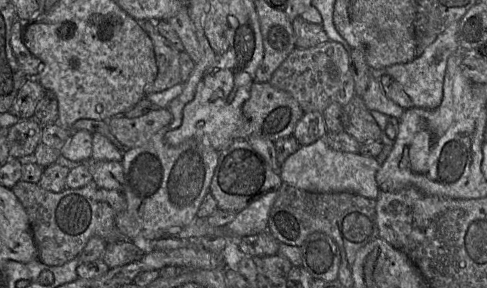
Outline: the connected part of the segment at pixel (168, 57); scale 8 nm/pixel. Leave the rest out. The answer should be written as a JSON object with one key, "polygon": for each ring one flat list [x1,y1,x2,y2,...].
{"polygon":[[144,20,139,24,152,41,158,68,155,80,147,87,147,94,162,92,182,83,180,52,158,32,154,21]]}

